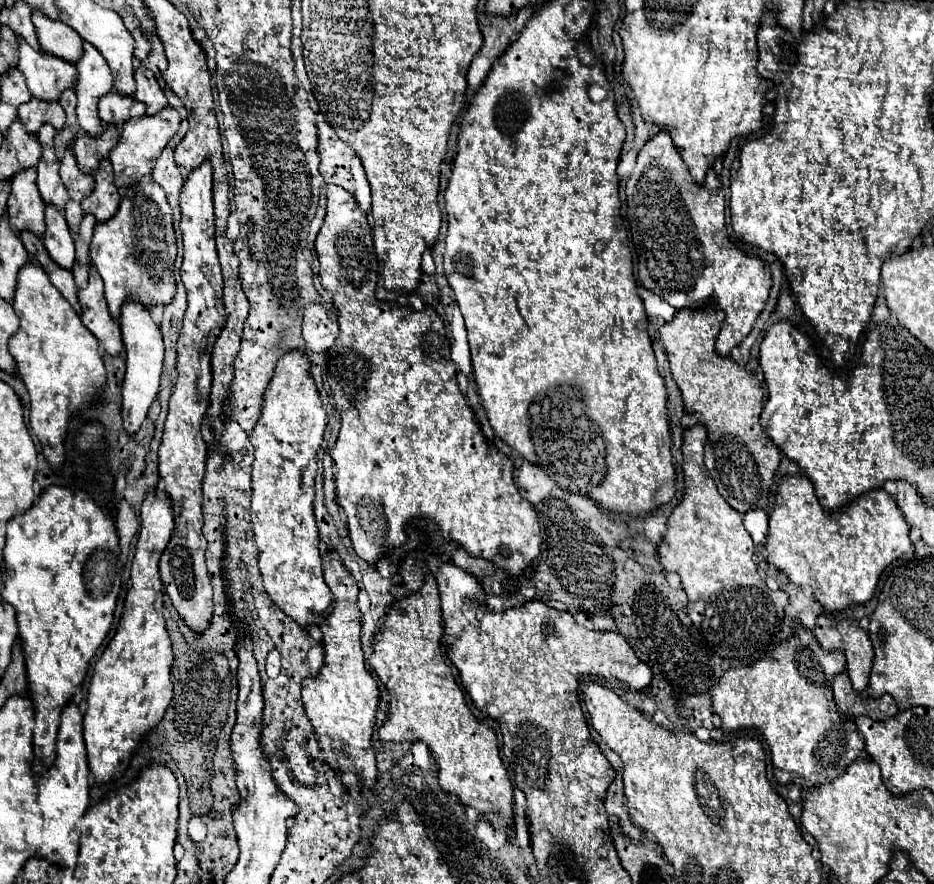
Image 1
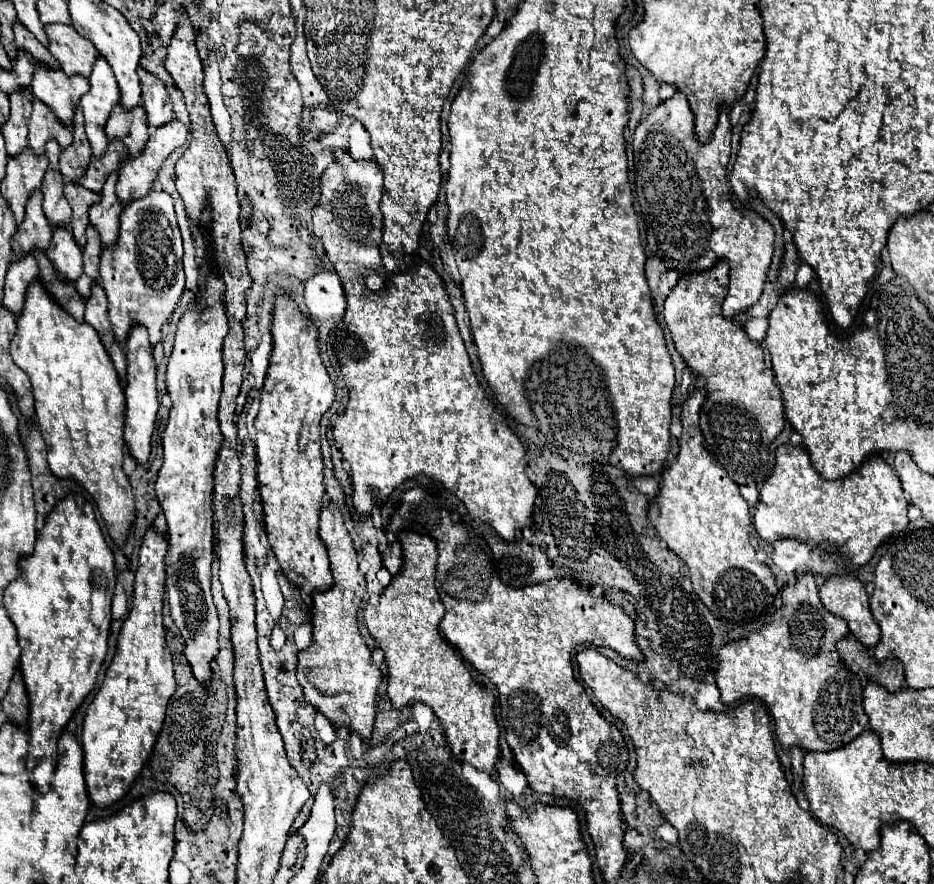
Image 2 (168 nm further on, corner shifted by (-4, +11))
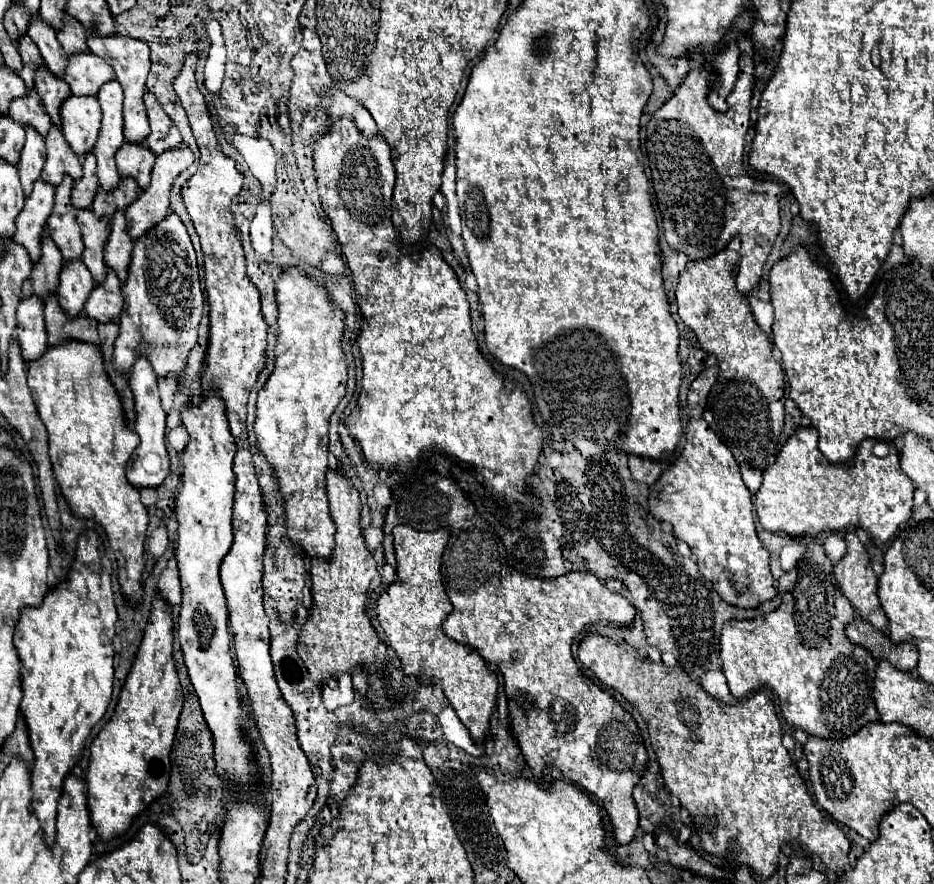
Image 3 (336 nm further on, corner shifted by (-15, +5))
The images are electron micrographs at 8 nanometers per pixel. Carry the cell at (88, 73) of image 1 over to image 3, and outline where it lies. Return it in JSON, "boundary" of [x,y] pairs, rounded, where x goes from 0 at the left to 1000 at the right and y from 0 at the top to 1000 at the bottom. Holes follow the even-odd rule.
{"boundary":[[[117,92],[104,105],[104,112],[110,123],[110,137],[106,157],[100,166],[104,178],[104,198],[106,207],[123,212],[127,207],[127,196],[123,189],[123,171],[132,164],[132,103],[125,92]]]}

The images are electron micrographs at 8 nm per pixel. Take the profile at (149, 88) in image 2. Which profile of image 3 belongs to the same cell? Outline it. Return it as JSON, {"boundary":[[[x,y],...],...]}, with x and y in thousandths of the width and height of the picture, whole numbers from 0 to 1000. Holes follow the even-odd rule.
{"boundary":[[[157,103],[155,105],[155,121],[157,121],[157,132],[162,141],[162,150],[155,157],[155,164],[162,166],[162,171],[175,173],[187,164],[194,162],[194,150],[192,146],[183,139],[183,132],[175,126],[172,117],[166,112],[166,105]]]}

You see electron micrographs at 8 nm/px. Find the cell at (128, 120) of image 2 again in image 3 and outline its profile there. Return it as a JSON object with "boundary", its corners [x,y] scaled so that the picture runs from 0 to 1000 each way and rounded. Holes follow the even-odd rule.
{"boundary":[[[132,162],[125,171],[125,191],[127,198],[145,198],[149,212],[160,207],[162,191],[166,187],[168,175],[155,162]]]}

